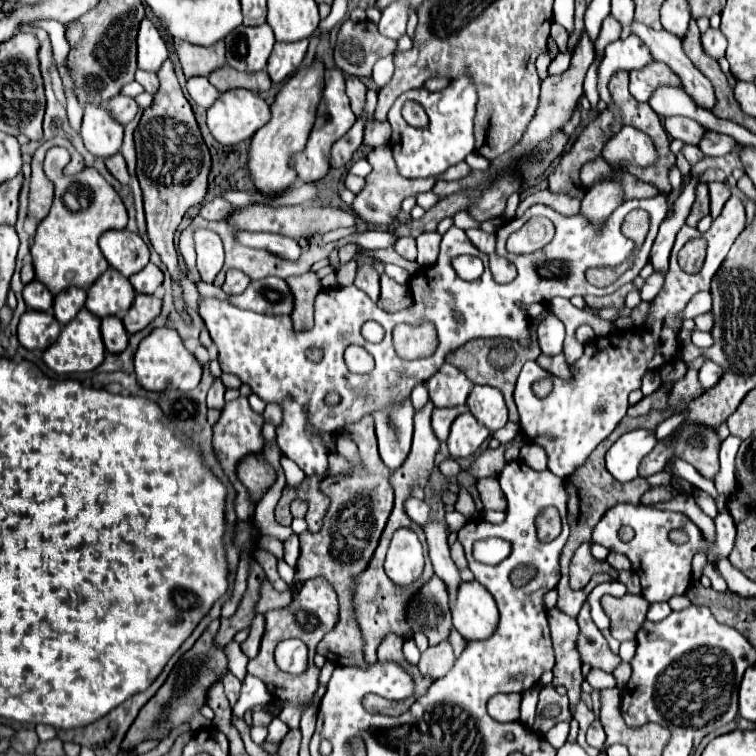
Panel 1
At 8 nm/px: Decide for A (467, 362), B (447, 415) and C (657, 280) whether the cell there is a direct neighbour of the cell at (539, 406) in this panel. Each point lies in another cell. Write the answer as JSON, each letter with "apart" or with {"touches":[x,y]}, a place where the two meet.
{"A":{"touches":[514,389]},"B":"apart","C":{"touches":[660,290]}}

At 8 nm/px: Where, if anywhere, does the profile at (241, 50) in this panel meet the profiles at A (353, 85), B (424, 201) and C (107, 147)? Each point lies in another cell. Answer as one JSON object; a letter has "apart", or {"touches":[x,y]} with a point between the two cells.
{"A":"apart","B":"apart","C":"apart"}

